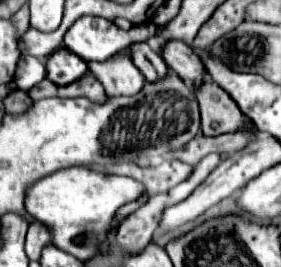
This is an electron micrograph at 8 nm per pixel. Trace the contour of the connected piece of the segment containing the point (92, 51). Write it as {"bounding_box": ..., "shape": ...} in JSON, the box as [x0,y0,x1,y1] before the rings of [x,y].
{"bounding_box":[64,17,162,63],"shape":[[[100,17],[78,19],[64,35],[64,45],[68,51],[76,53],[82,61],[104,63],[140,37],[154,37],[162,27],[154,23],[134,25],[130,31],[118,29],[112,21]]]}

